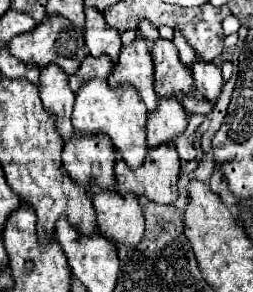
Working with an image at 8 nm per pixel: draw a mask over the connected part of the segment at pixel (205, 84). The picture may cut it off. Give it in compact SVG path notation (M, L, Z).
M194 60L192 76L194 76L196 90L202 92L202 96L206 96L206 100L216 102L218 96L220 96L220 92L222 92L222 86L224 86L220 68L216 64Z

